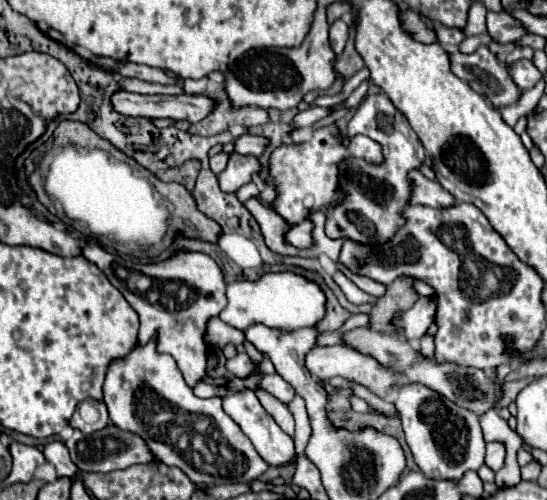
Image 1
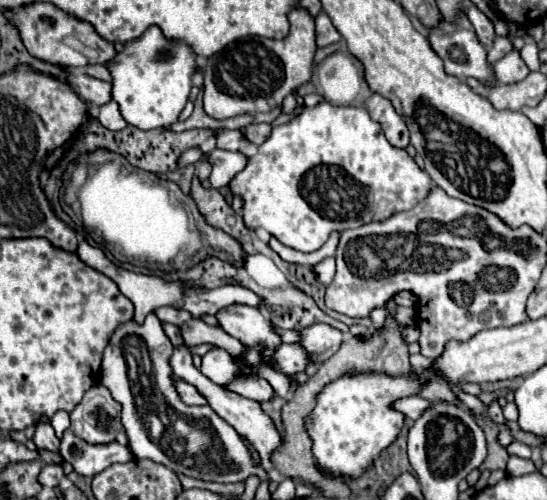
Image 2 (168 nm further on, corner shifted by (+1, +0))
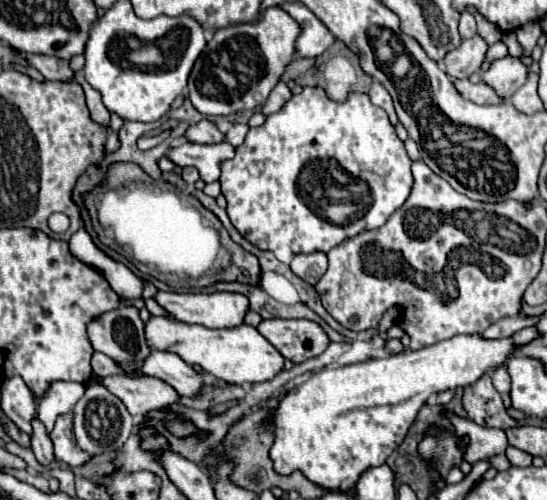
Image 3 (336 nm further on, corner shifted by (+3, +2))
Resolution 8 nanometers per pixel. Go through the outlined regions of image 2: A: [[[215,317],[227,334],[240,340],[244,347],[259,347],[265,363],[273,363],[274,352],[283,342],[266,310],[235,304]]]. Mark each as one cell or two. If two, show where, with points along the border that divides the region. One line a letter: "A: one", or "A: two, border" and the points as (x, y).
A: one

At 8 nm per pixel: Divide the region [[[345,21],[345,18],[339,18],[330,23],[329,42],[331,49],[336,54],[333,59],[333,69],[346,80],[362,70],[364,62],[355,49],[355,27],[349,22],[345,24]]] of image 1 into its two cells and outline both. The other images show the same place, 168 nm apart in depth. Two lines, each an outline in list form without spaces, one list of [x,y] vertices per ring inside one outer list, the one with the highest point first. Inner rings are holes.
[[[339,18],[333,21],[333,23],[330,23],[329,26],[330,47],[336,55],[341,55],[348,39],[350,24],[349,22],[345,24],[345,21],[345,18]]]
[[[351,23],[345,48],[341,55],[336,55],[335,59],[333,59],[333,69],[345,80],[351,78],[356,72],[364,68],[363,58],[361,58],[361,55],[355,49],[355,33],[355,27]]]

